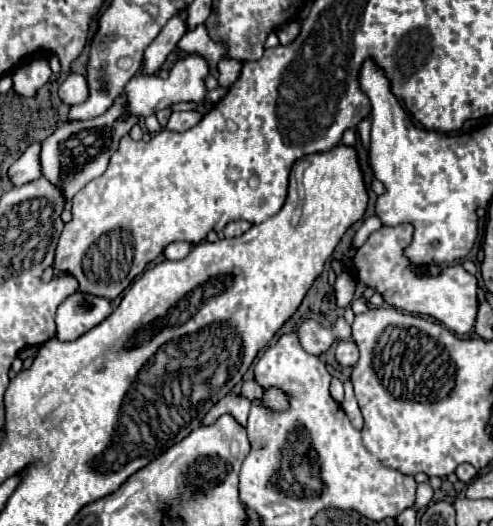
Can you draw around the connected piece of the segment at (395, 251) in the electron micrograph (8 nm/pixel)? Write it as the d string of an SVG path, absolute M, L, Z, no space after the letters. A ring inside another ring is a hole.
M399 224L395 228L379 228L355 254L355 268L359 272L359 284L375 288L389 306L409 312L413 316L431 316L445 324L449 330L465 336L473 330L477 318L477 278L471 276L461 264L445 268L439 276L417 276L403 250L411 244L413 226Z

